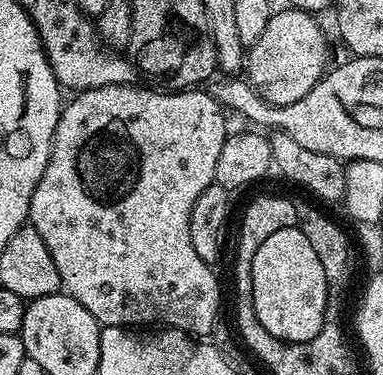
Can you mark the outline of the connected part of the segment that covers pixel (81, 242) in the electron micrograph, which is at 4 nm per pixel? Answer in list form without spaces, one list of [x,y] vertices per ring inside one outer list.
[[[119,84],[91,88],[75,93],[71,97],[72,101],[69,104],[67,101],[61,107],[60,121],[54,130],[52,153],[30,198],[28,220],[30,227],[42,234],[42,242],[46,242],[46,248],[58,266],[61,289],[82,306],[86,306],[86,310],[90,310],[92,317],[101,326],[163,326],[165,329],[176,328],[196,338],[208,338],[220,316],[220,284],[212,273],[213,265],[202,262],[202,258],[198,258],[198,253],[194,251],[194,242],[190,242],[190,218],[194,202],[198,202],[198,194],[202,194],[202,190],[209,188],[215,181],[218,154],[222,154],[224,139],[230,135],[230,127],[224,121],[226,112],[208,90],[151,92],[148,88],[140,87],[136,84]]]

